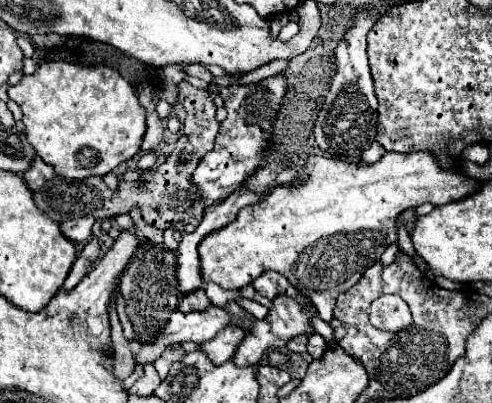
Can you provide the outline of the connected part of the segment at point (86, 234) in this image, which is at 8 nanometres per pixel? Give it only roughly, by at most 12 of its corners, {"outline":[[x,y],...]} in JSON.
{"outline":[[77,218],[61,224],[71,242],[87,242],[91,238],[93,218]]}

